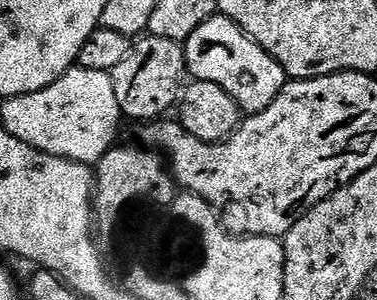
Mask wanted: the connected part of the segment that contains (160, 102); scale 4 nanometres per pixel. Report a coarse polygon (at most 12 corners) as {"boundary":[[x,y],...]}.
{"boundary":[[146,34],[111,74],[126,120],[160,120],[187,79],[185,48]]}

